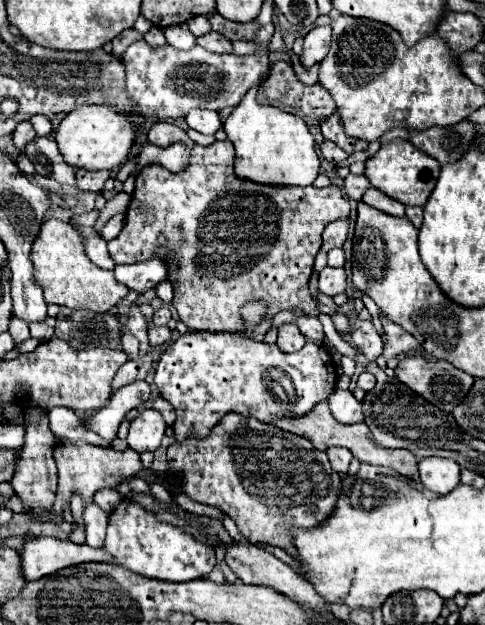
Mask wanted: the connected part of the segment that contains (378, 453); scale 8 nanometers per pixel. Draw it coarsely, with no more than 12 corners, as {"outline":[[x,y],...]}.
{"outline":[[326,400],[274,426],[316,448],[344,446],[360,462],[418,480],[412,452],[372,444],[366,424],[340,424]]}

